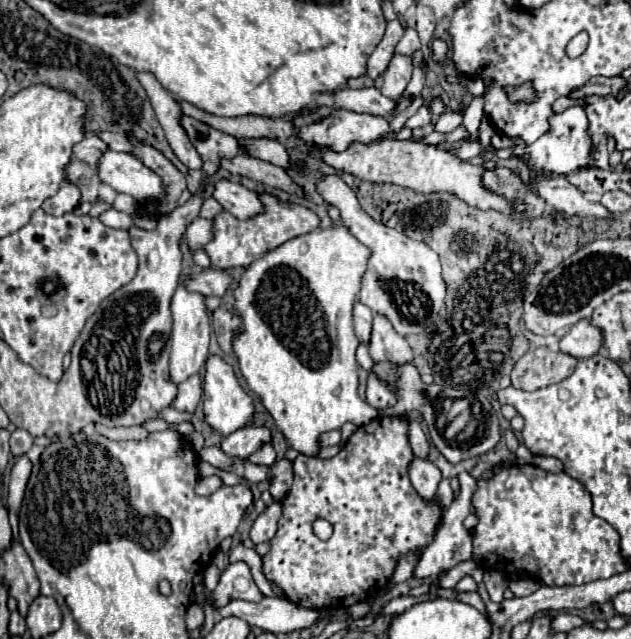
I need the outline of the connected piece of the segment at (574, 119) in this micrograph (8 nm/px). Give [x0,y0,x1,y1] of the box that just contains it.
[491,106,591,174]

